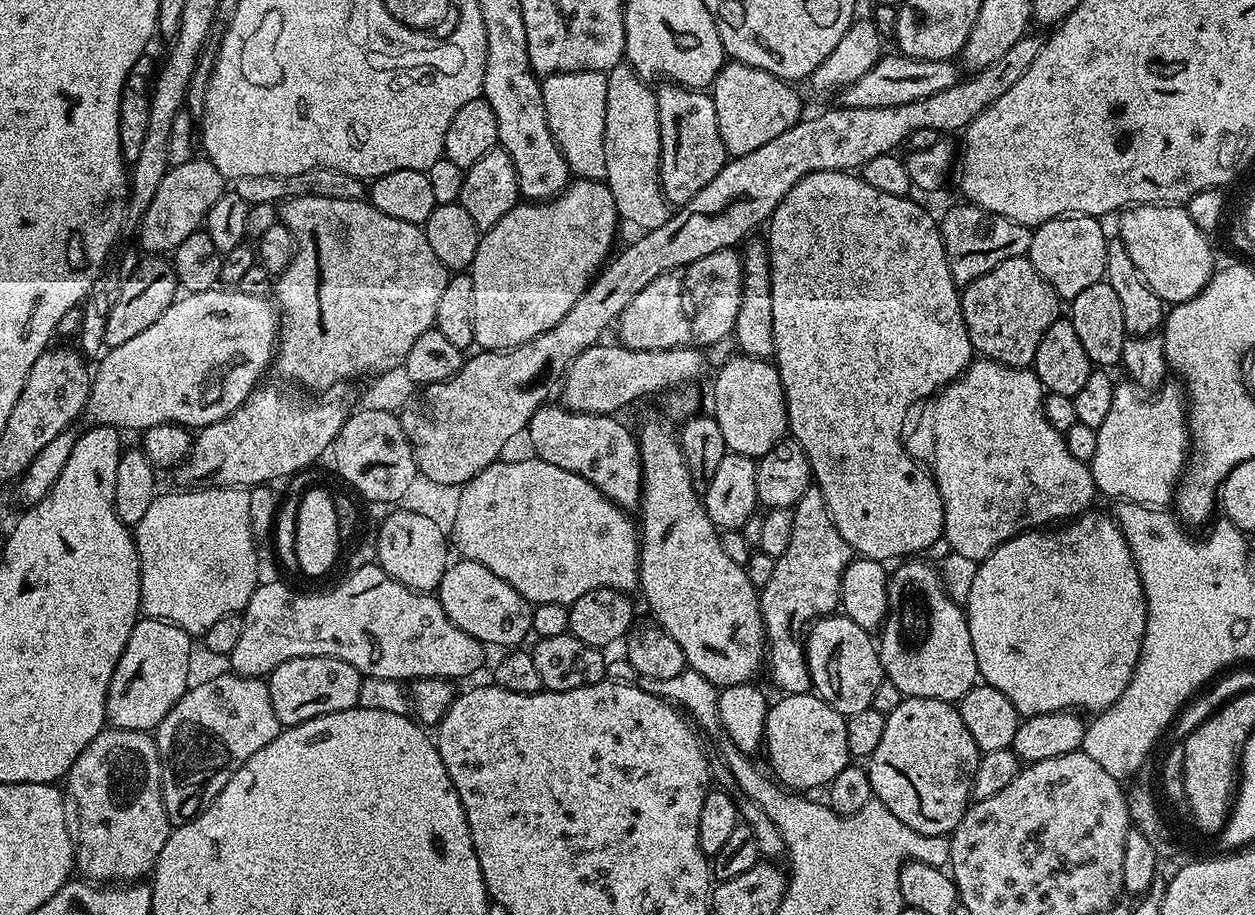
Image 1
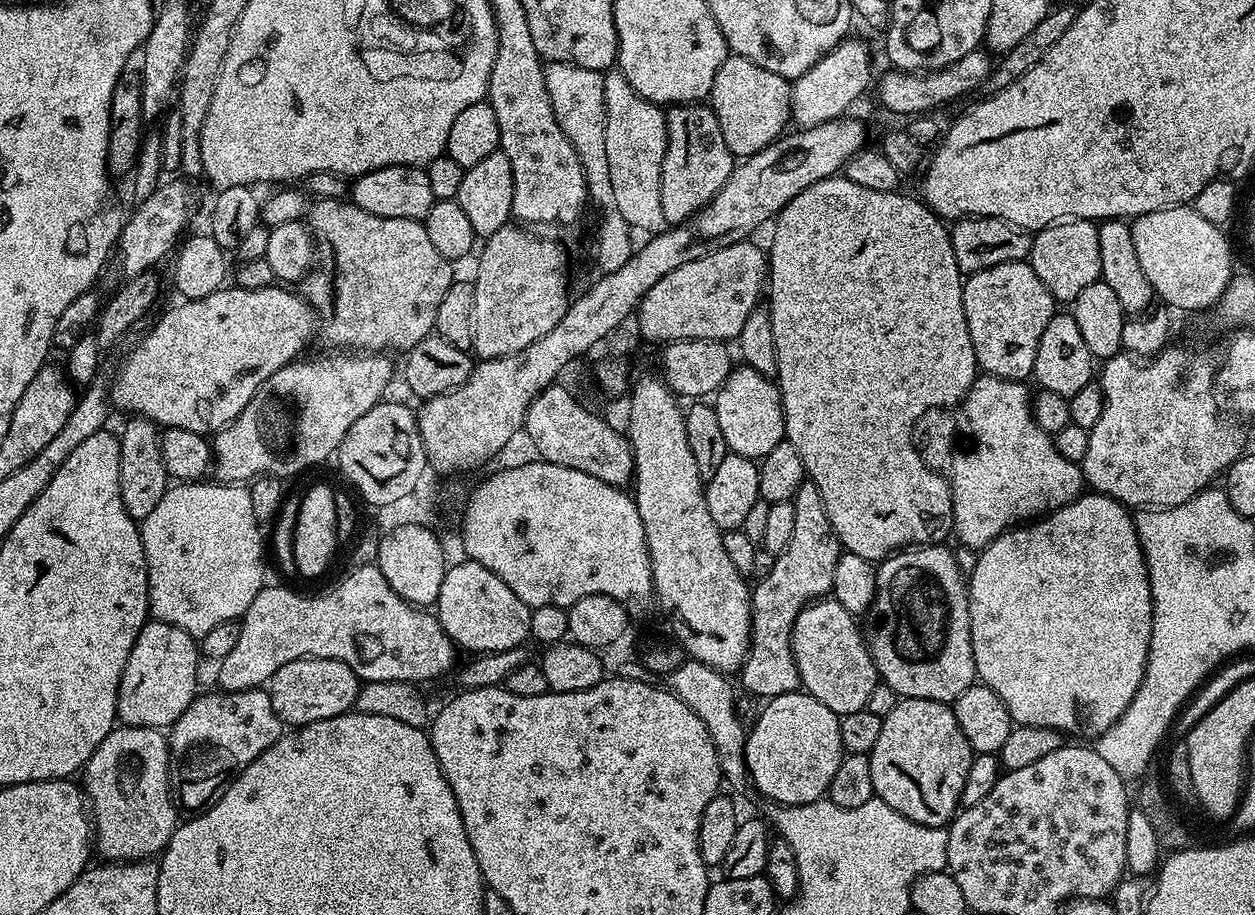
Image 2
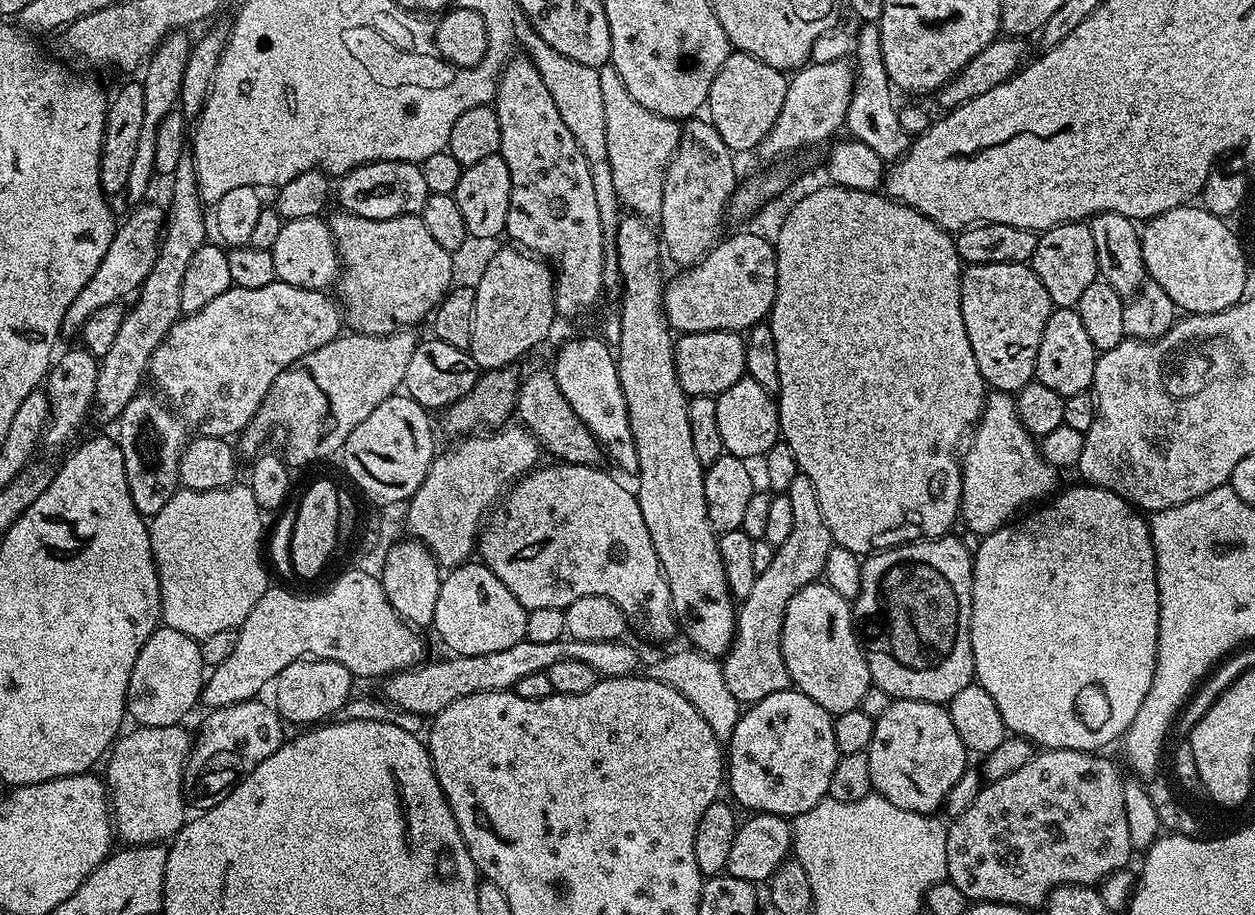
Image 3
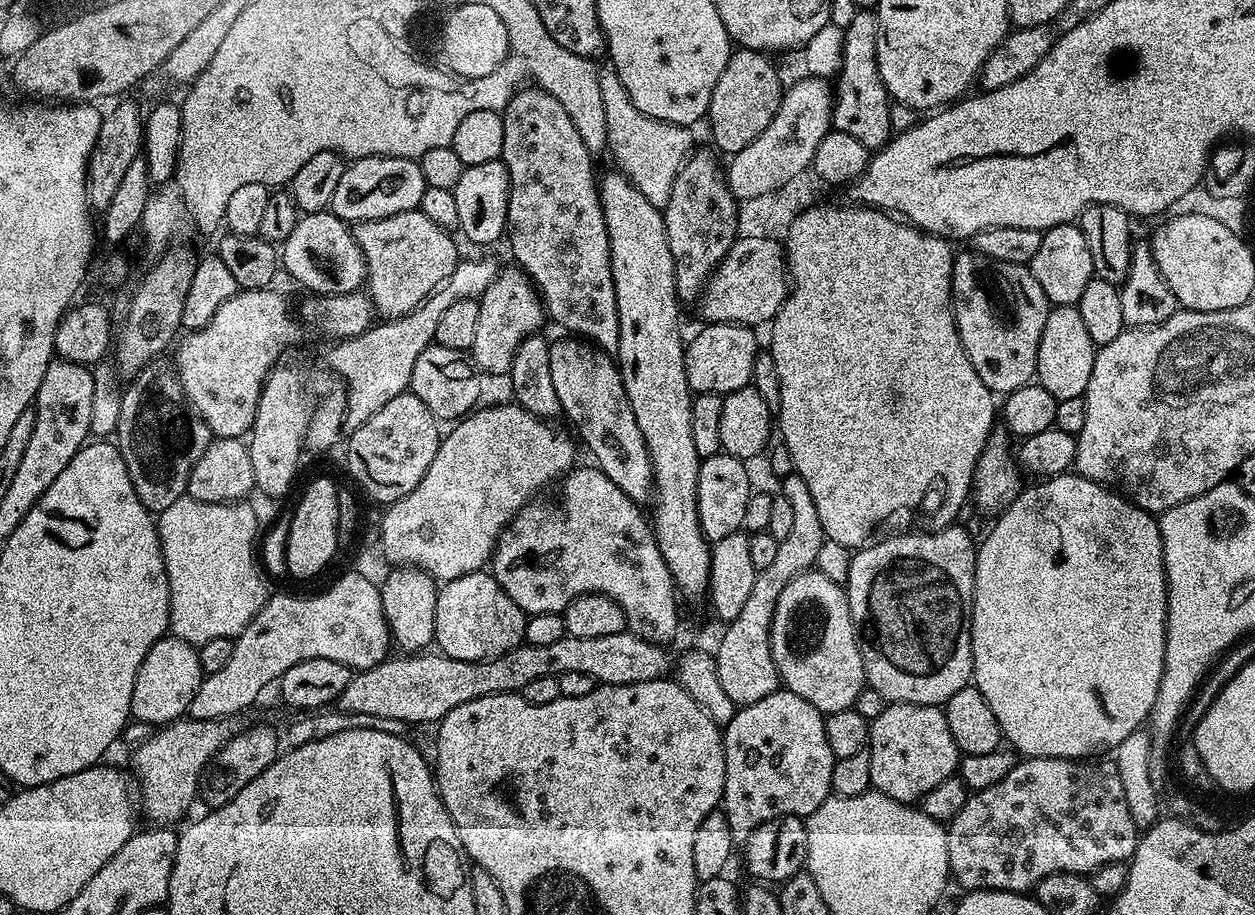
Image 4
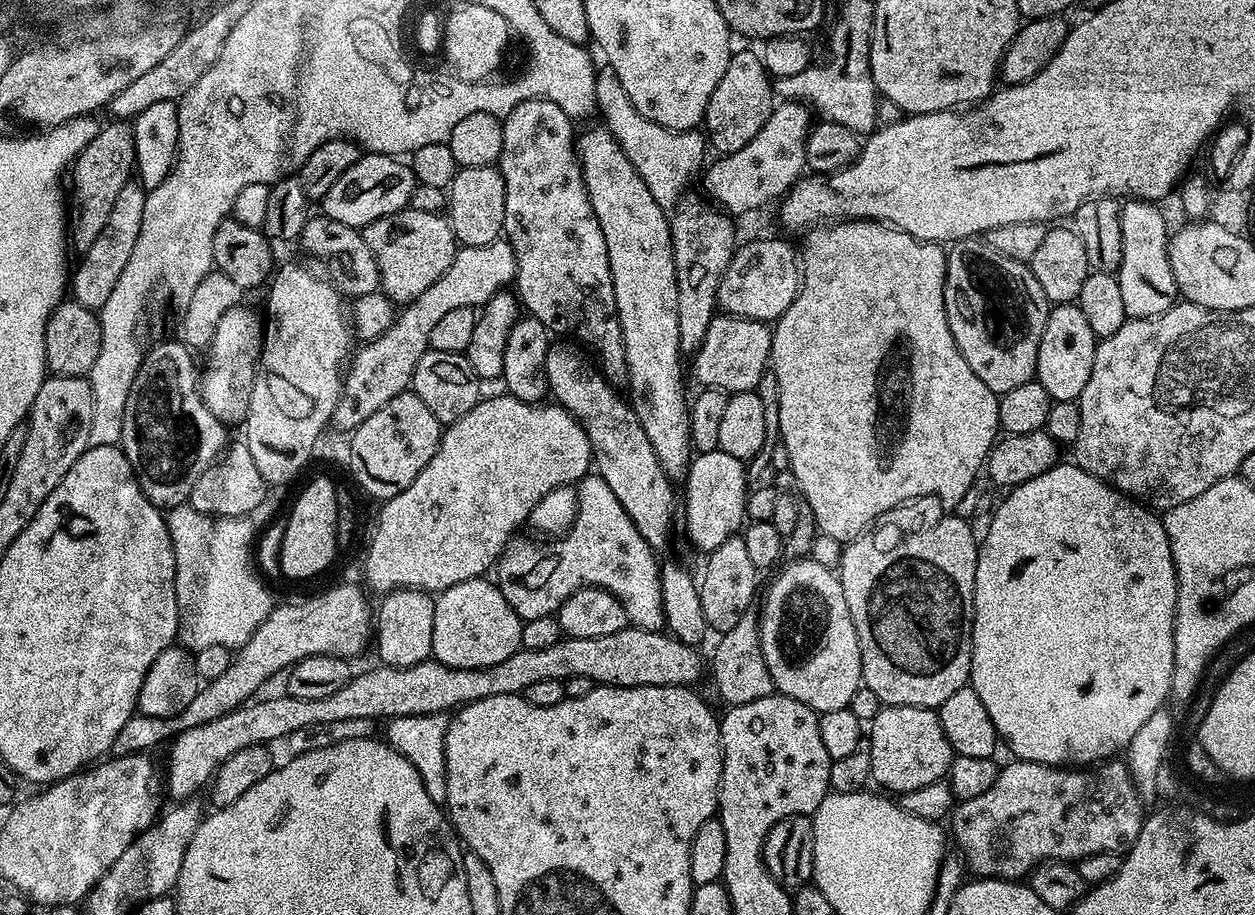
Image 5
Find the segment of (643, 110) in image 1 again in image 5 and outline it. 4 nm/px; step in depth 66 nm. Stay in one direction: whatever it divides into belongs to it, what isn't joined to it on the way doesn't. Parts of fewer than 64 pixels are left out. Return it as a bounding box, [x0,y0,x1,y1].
[594,66,705,210]

